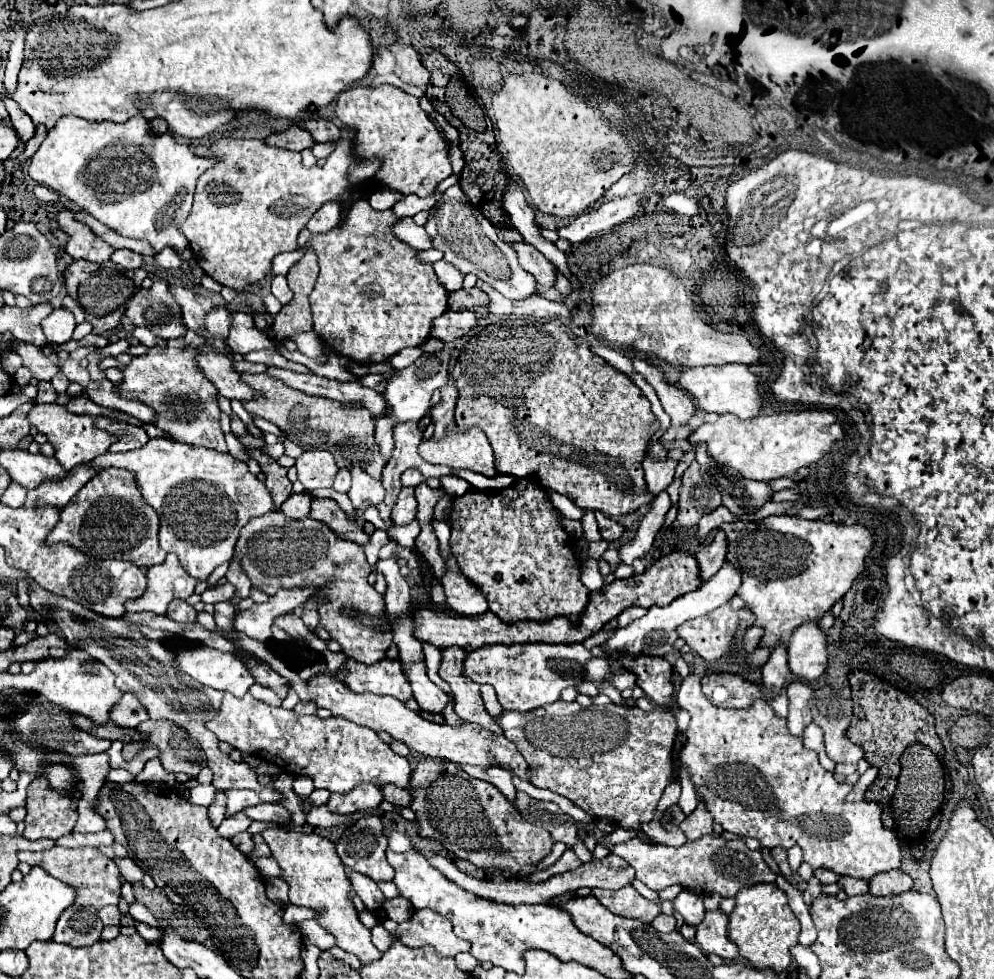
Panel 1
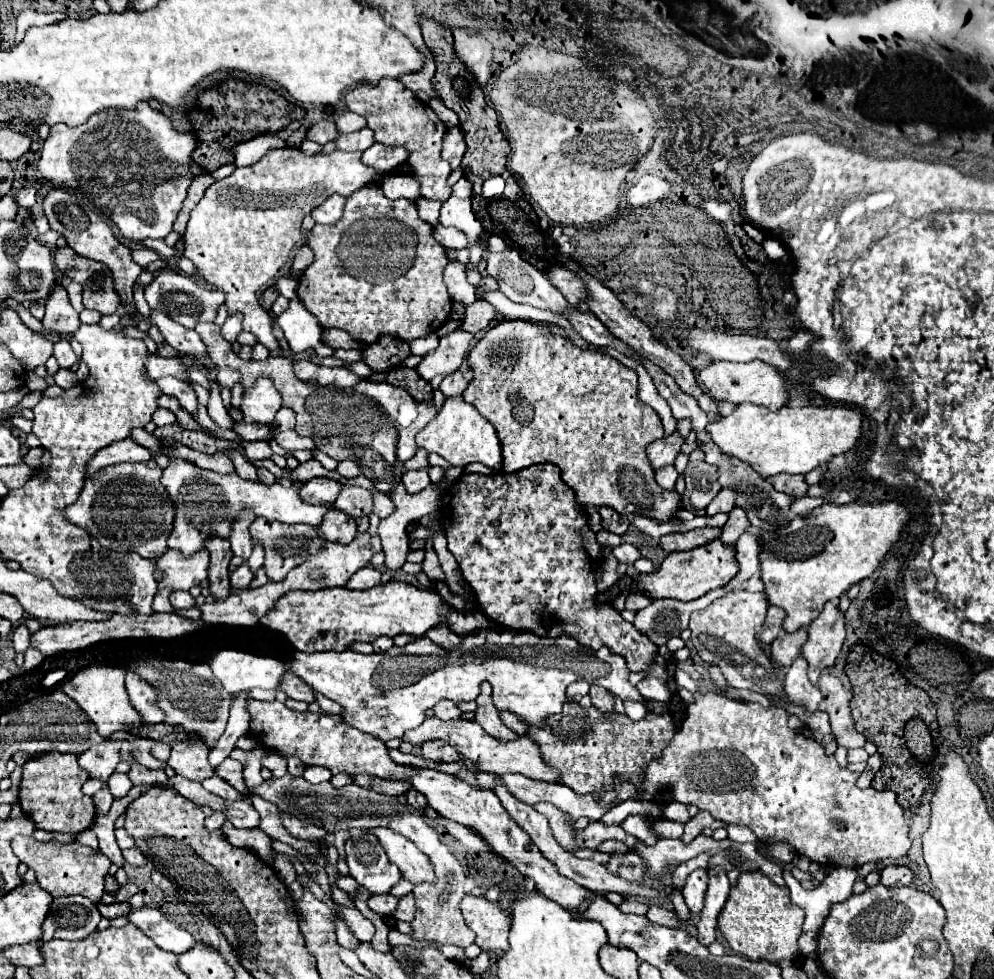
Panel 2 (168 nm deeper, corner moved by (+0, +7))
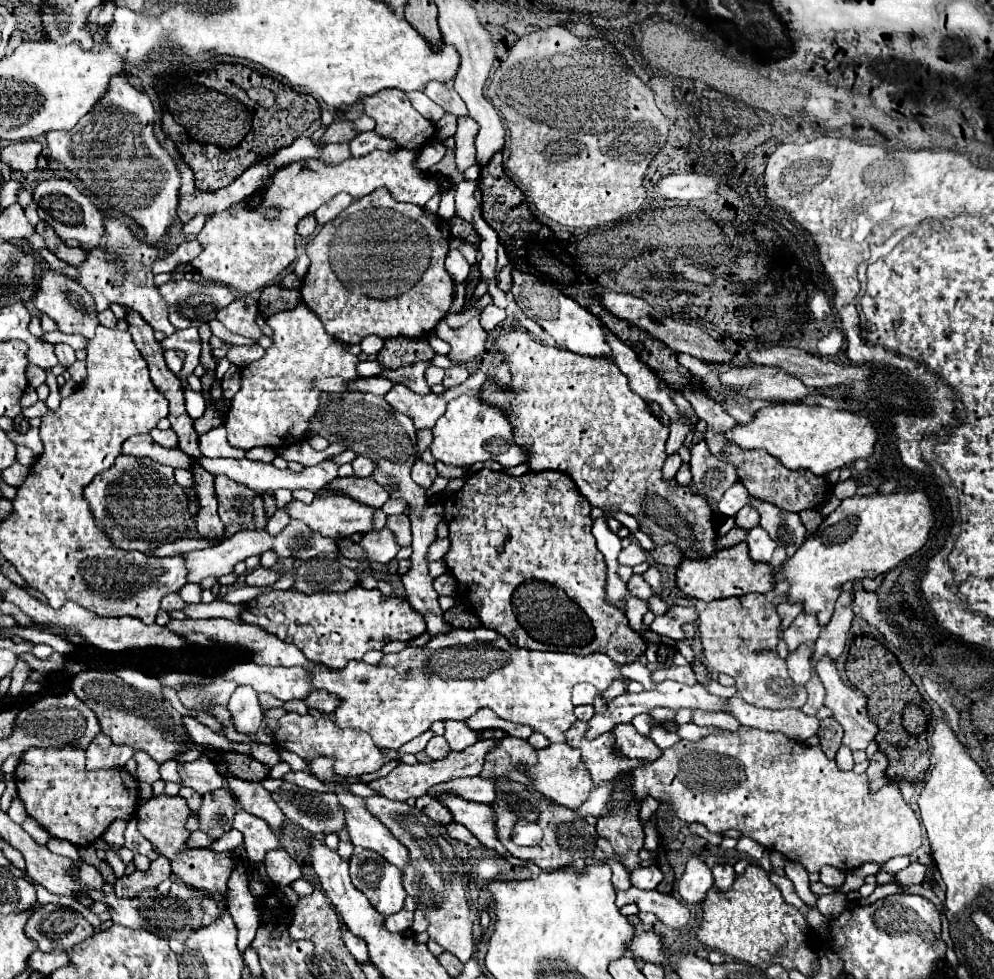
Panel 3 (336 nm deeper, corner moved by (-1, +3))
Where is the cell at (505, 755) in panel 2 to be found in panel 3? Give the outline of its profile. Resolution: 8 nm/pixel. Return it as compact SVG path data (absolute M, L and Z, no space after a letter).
M550 744L548 748L536 752L538 752L538 764L526 768L526 776L530 776L532 786L538 788L546 798L556 800L566 808L574 810L576 806L580 806L588 798L588 792L592 790L592 780L584 764L580 762L578 748L570 748L568 744Z

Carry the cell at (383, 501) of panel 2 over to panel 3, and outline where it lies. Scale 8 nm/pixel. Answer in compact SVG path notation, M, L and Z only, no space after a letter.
M406 514L402 516L388 516L386 528L394 532L394 538L400 546L410 546L412 534L410 534L410 518Z

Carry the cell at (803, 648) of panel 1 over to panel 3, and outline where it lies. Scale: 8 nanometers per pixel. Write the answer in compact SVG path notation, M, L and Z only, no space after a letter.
M842 592L828 626L822 628L814 644L814 656L812 656L814 662L818 662L822 656L830 656L832 660L836 660L842 654L846 646L846 636L850 632L850 624L854 618L850 602L852 602L852 596L848 592Z

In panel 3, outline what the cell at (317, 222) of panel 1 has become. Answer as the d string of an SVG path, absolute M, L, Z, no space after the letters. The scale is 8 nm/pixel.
M338 194L338 196L334 196L332 200L328 200L326 204L322 204L322 206L314 212L316 222L318 222L318 224L326 224L326 222L334 220L342 210L346 210L346 208L350 206L350 202L352 202L352 196L348 196L348 194Z

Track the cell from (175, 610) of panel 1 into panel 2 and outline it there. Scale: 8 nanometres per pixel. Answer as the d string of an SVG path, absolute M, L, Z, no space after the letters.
M173 590L171 596L169 596L169 602L175 608L193 608L195 606L195 598L185 590Z

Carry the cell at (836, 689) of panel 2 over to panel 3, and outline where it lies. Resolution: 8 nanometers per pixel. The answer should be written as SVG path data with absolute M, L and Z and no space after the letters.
M824 656L824 658L816 664L816 672L818 672L818 676L820 676L820 680L822 680L824 688L826 688L826 700L824 700L824 704L832 710L834 720L844 728L842 744L846 744L846 746L852 748L852 750L866 750L866 746L874 740L874 736L876 736L876 732L878 732L878 726L868 720L864 694L858 692L858 690L852 688L852 686L846 686L846 684L840 680L834 662L832 662L828 656Z

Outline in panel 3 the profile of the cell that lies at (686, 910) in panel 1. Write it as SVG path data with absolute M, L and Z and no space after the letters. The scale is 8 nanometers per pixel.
M690 858L686 864L686 872L680 878L678 894L682 900L686 900L690 906L702 904L706 898L706 892L712 888L712 872L704 864L702 858Z

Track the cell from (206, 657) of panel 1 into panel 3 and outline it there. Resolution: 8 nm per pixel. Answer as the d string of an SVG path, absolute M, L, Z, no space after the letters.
M240 662L226 670L224 678L234 680L238 686L252 686L256 692L268 692L284 702L302 698L312 692L310 680L306 678L306 672L302 668L278 668Z

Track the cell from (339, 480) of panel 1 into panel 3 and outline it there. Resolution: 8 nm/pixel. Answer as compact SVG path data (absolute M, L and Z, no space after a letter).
M358 456L358 458L352 462L352 468L354 468L354 476L366 478L366 476L370 476L370 472L372 472L372 460L370 460L370 458L364 458L364 456Z

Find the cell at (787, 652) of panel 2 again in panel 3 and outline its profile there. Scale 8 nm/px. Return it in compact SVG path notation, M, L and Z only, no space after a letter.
M800 614L784 632L782 640L788 646L788 652L794 652L800 644L812 644L820 634L818 620L808 614Z

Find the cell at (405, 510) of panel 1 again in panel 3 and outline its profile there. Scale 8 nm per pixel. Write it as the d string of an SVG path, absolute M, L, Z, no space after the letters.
M418 460L414 466L412 466L412 480L422 486L422 488L430 488L434 478L436 478L436 468L432 464L426 464L422 460Z

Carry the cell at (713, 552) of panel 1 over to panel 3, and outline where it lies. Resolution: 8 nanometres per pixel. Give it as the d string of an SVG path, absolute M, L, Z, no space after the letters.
M744 506L736 514L736 526L742 528L742 530L750 530L750 528L758 526L758 512L752 506Z

